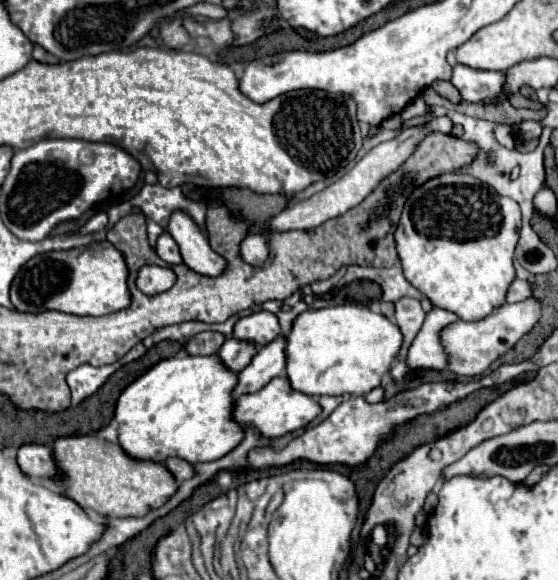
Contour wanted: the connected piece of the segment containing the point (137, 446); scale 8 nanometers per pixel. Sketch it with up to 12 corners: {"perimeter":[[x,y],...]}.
{"perimeter":[[217,354],[161,360],[117,400],[133,458],[223,458],[245,436]]}

